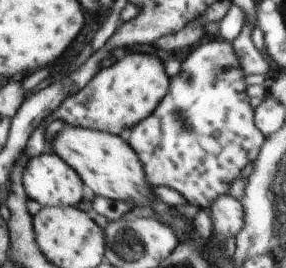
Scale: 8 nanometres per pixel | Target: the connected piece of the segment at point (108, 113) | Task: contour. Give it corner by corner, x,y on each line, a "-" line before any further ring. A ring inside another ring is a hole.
136,52
125,55
111,67
101,68
83,89
66,98
48,120
61,120
72,127
126,136
160,105
167,96
170,81
163,60
156,55

